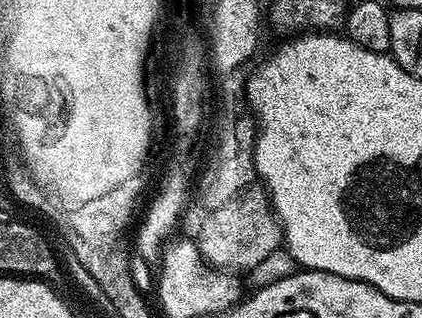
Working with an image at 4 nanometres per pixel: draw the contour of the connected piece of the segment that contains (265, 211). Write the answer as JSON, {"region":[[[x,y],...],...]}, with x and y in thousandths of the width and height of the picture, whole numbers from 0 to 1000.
{"region":[[[581,594],[536,642],[505,657],[476,704],[469,783],[476,814],[495,840],[533,855],[585,855],[626,808],[640,805],[640,792],[666,783],[664,689],[654,682],[633,607],[623,594],[602,594]]]}

